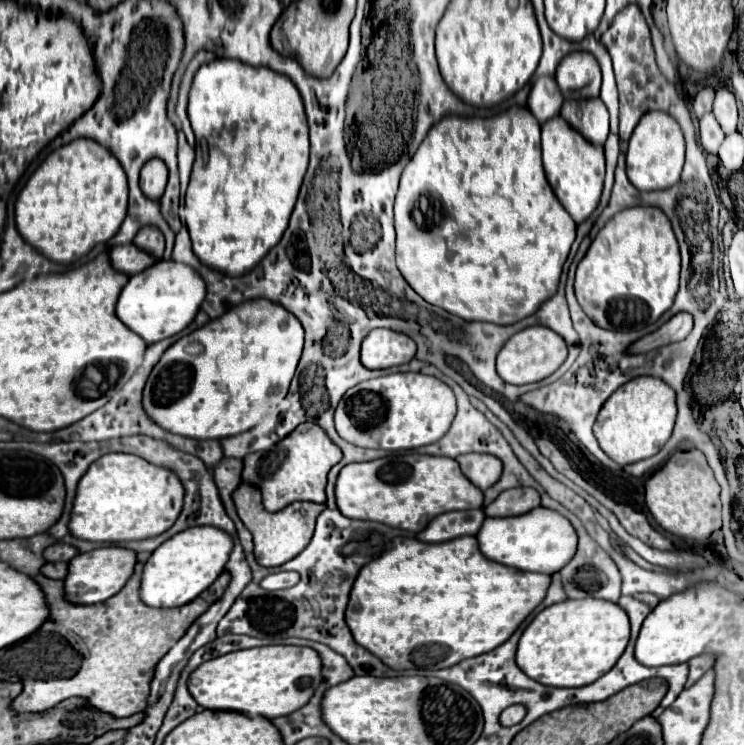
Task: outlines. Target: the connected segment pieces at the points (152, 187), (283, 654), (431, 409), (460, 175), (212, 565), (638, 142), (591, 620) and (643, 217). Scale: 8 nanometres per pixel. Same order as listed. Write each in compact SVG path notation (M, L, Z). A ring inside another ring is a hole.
M150 159L140 171L140 189L148 199L160 199L168 181L168 169L160 159Z
M268 645L246 651L232 651L202 663L190 673L188 689L194 701L210 711L238 711L276 719L290 715L310 701L320 685L320 657L310 647Z
M392 373L348 389L334 413L334 427L344 441L366 449L408 451L436 443L456 415L452 389L424 373Z
M514 105L506 113L490 119L480 119L480 117L468 119L468 117L448 115L442 121L438 121L428 131L426 139L420 143L418 151L414 153L414 159L410 159L410 163L402 173L400 189L394 203L394 219L396 219L396 265L402 277L406 279L406 283L410 283L410 287L422 299L426 299L436 307L446 309L452 315L458 315L466 321L488 321L488 323L500 323L500 325L510 325L536 313L536 309L556 293L562 265L576 237L576 223L568 217L566 209L552 193L542 169L541 125L526 107L520 107L520 105Z
M192 527L164 541L146 561L140 581L140 599L154 609L180 607L196 599L222 573L232 549L230 535L214 527Z
M662 111L646 113L636 125L626 153L626 173L630 183L638 191L668 189L680 181L682 165L684 165L684 137L680 125L668 113Z
M566 599L542 609L524 629L516 665L534 681L548 687L584 687L600 679L620 659L630 639L628 615L610 601Z
M630 207L616 213L596 235L576 269L576 299L602 329L640 331L660 319L676 297L680 253L670 221L656 207Z

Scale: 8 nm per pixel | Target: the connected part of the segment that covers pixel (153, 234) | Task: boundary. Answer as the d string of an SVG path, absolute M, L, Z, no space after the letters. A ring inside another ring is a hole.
M144 227L138 231L138 235L134 237L134 245L144 249L146 253L150 253L154 259L162 259L164 253L164 237L156 227Z

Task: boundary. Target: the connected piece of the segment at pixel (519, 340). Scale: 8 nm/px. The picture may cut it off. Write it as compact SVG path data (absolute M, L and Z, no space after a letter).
M534 325L534 327L526 327L522 331L518 331L516 335L512 335L506 345L500 349L498 353L498 375L512 385L526 385L526 383L536 383L546 379L548 375L552 375L566 359L568 349L564 339L554 333L552 329L544 327L544 325Z

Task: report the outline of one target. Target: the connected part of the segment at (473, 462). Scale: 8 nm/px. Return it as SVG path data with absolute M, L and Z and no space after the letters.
M466 453L456 459L460 463L462 473L470 483L474 483L480 491L492 487L502 475L502 463L498 457L484 455L484 453Z

